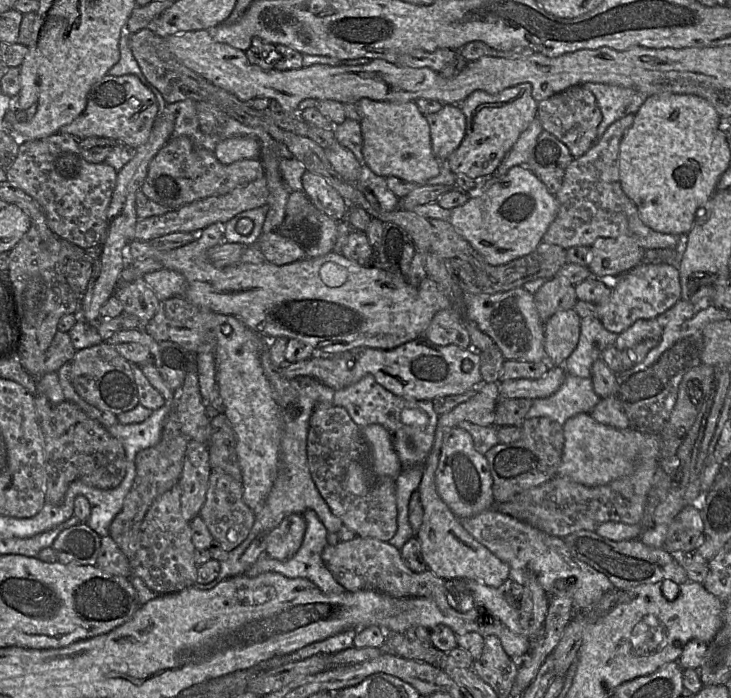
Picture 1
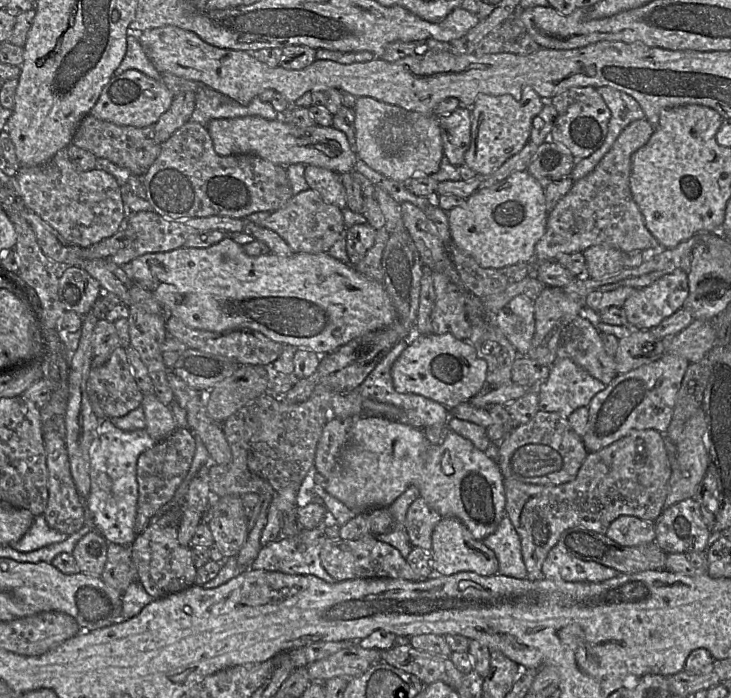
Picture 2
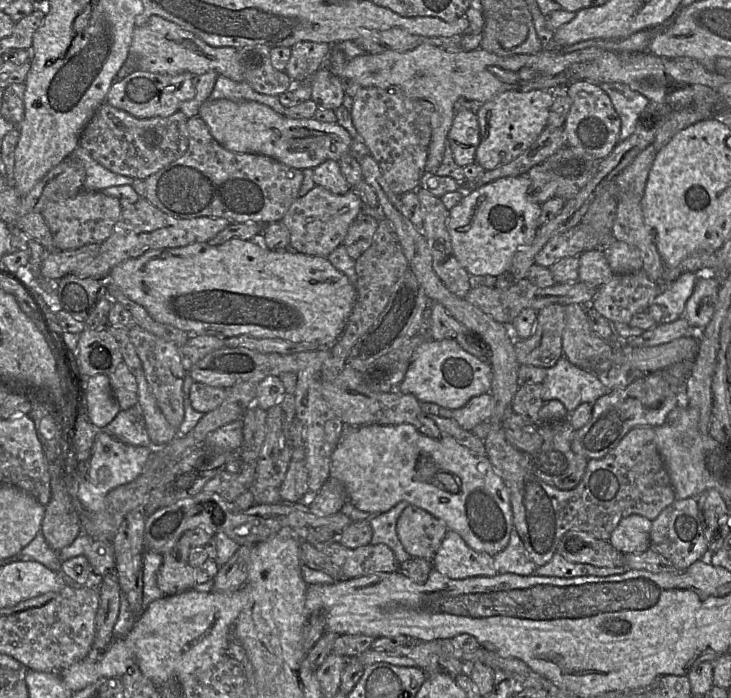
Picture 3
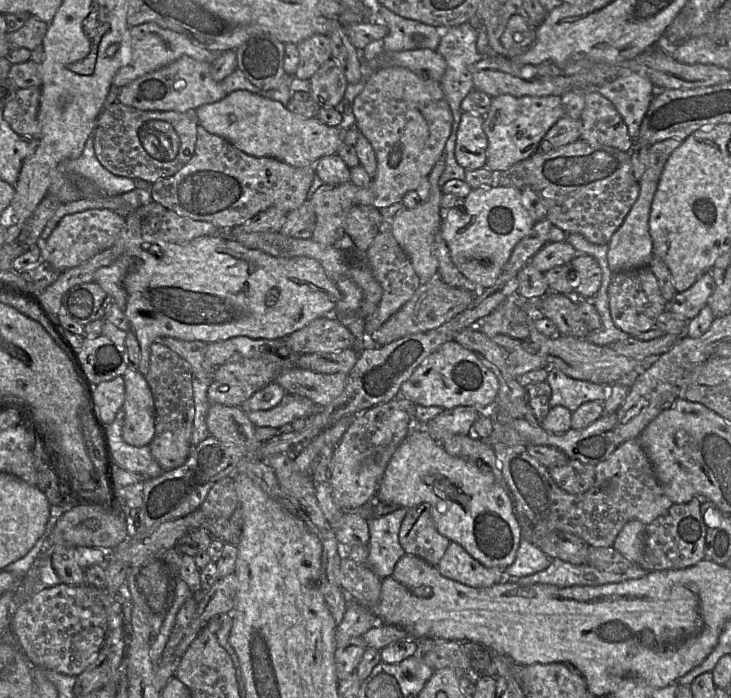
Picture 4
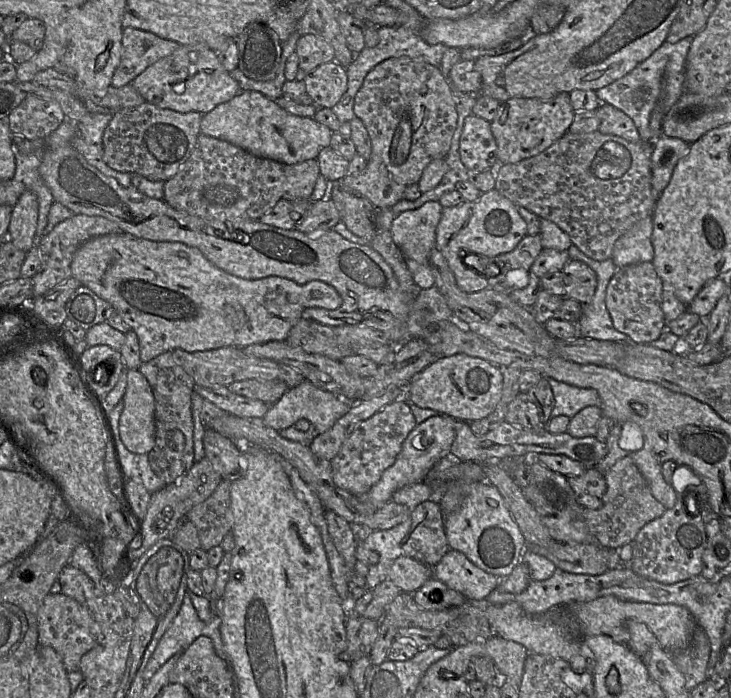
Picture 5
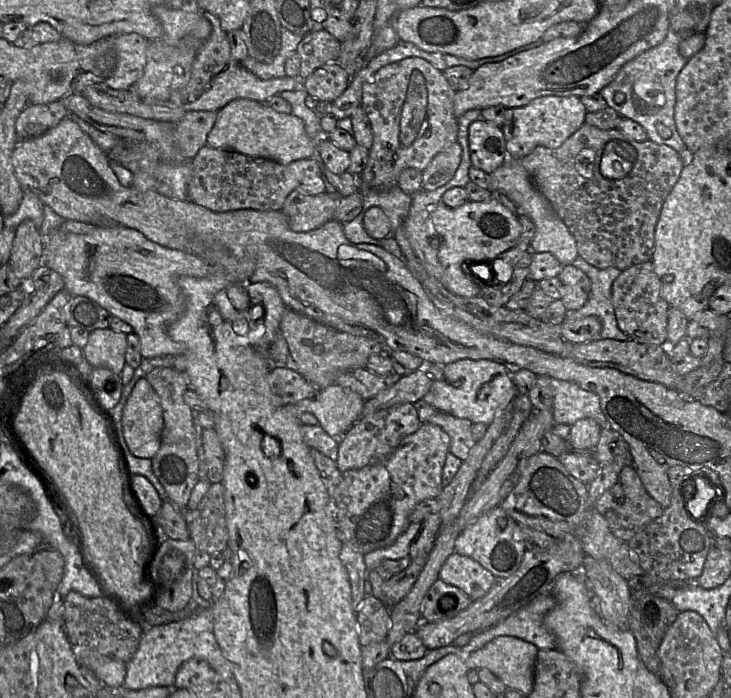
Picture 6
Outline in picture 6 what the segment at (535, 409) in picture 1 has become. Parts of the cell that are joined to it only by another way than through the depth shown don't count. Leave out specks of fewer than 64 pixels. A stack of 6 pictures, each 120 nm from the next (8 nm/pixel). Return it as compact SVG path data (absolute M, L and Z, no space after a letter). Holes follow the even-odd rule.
M552 378L551 384L554 388L552 411L555 424L571 426L579 419L591 418L601 429L609 428L597 394L565 380Z

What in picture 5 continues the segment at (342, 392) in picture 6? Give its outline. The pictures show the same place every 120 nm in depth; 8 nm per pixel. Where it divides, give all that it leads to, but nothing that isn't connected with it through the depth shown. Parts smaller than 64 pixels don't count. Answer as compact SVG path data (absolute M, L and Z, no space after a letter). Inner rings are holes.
M305 379L297 387L289 389L276 403L271 405L262 420L266 426L281 431L293 426L299 419L306 419L314 427L316 433L321 434L329 430L339 418L349 411L351 406L349 401L319 388Z

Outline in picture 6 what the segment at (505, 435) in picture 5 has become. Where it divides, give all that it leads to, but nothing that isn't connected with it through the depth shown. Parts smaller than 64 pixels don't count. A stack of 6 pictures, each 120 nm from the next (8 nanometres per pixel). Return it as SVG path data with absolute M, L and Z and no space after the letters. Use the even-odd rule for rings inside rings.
M436 410L428 423L440 426L448 434L450 453L462 461L467 459L471 448L476 444L471 431L473 422Z

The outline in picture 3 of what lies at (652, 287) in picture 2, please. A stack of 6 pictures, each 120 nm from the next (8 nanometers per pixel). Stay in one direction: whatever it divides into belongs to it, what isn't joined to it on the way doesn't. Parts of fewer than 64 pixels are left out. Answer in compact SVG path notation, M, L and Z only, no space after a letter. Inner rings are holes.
M686 272L671 283L665 283L663 292L647 308L647 312L658 325L673 322L683 316L697 279L695 273Z

